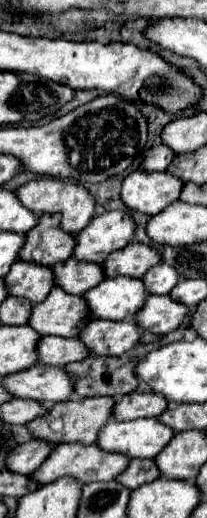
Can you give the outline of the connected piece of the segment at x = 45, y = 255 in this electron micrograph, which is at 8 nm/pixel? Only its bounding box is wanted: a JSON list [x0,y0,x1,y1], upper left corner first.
[22,214,74,266]

